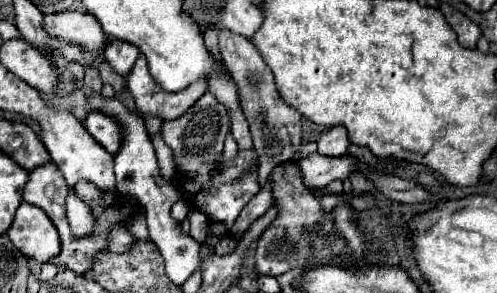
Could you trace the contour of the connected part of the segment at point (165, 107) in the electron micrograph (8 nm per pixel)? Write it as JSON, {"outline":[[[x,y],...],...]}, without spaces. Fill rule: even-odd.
{"outline":[[[142,54],[138,56],[132,72],[128,74],[128,90],[134,96],[140,114],[162,116],[164,120],[174,120],[180,114],[184,114],[206,92],[206,88],[208,88],[206,78],[200,78],[182,92],[168,94],[160,90],[156,80],[150,76],[148,62],[146,58],[142,58]]]}

